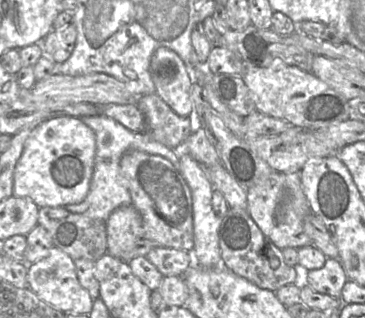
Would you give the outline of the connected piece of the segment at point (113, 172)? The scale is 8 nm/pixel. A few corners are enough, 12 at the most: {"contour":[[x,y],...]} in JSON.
{"contour":[[104,114],[80,119],[95,134],[88,194],[70,212],[106,222],[132,205],[120,160],[156,154],[179,170],[175,151]]}

